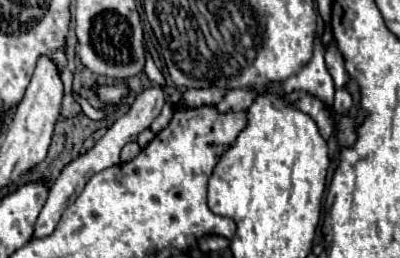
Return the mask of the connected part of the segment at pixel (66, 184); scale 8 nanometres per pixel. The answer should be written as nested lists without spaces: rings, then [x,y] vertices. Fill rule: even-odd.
[[[152,85],[152,87],[144,89],[140,95],[136,95],[136,101],[130,105],[128,113],[122,115],[90,151],[82,153],[80,157],[76,157],[74,161],[70,161],[70,163],[62,169],[60,177],[56,179],[56,183],[54,183],[52,189],[50,189],[50,195],[48,195],[48,201],[46,201],[44,209],[40,211],[40,217],[38,217],[36,227],[34,227],[34,237],[48,237],[48,235],[52,235],[52,231],[56,229],[56,223],[60,221],[62,213],[64,213],[66,207],[72,203],[72,199],[76,199],[76,195],[80,195],[80,191],[84,189],[84,185],[88,183],[88,179],[90,179],[94,173],[98,173],[98,171],[104,171],[104,169],[108,169],[108,167],[112,167],[112,165],[118,165],[118,163],[120,163],[120,151],[122,151],[122,147],[124,147],[126,143],[136,141],[138,133],[150,127],[150,123],[152,123],[152,121],[158,117],[158,113],[162,111],[162,105],[164,105],[164,103],[166,103],[166,101],[164,101],[164,91],[162,91],[160,85]]]

